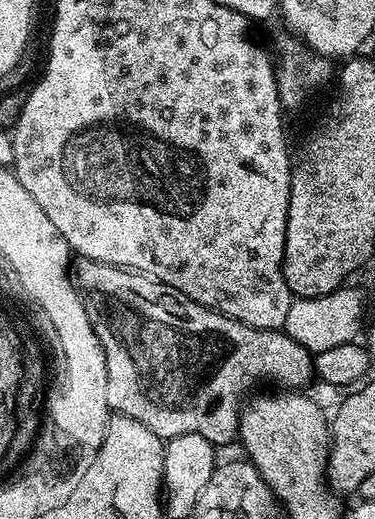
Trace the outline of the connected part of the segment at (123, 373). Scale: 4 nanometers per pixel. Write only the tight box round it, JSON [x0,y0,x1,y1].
[69,256,315,447]

